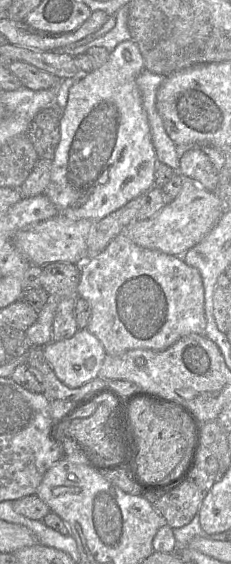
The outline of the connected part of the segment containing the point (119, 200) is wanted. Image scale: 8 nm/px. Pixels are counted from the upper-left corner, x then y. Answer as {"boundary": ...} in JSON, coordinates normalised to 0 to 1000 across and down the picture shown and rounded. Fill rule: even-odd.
{"boundary":[[[576,71],[515,76],[433,121],[359,131],[307,152],[260,211],[260,250],[225,285],[216,324],[195,344],[255,379],[312,390],[429,392],[610,348],[671,328],[684,289],[649,222],[589,140],[623,124],[623,105]]]}

